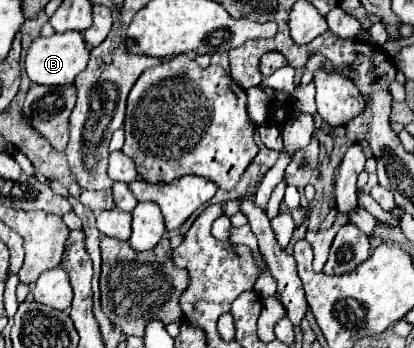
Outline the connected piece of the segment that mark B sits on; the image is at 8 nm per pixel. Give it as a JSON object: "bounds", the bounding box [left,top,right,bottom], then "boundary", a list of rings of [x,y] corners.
{"bounds":[25,30,89,86],"boundary":[[[69,30],[63,34],[53,34],[51,38],[37,38],[25,56],[25,72],[33,84],[41,86],[65,86],[73,84],[79,72],[85,70],[89,60],[89,46],[83,40],[81,32]]]}

